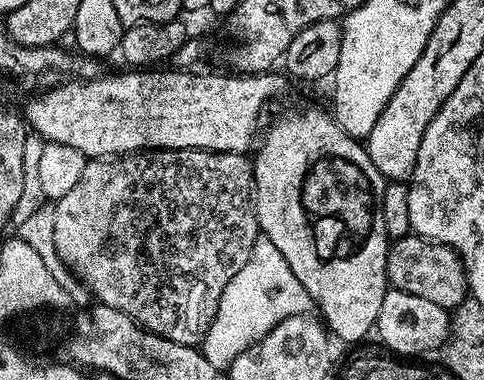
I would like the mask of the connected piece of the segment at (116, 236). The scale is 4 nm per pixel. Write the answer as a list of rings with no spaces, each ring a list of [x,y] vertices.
[[[151,149],[115,158],[90,159],[87,160],[76,187],[72,187],[72,191],[68,191],[68,195],[64,195],[56,203],[56,224],[53,228],[56,251],[60,260],[86,286],[92,297],[94,293],[93,300],[97,304],[124,311],[124,315],[128,315],[136,324],[164,339],[172,339],[172,343],[198,347],[210,329],[224,287],[228,287],[236,271],[240,271],[240,267],[248,263],[252,247],[259,239],[260,230],[254,214],[253,187],[254,166],[246,153],[217,153],[211,149]]]

